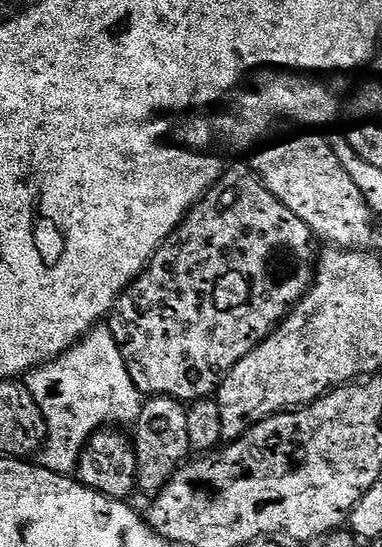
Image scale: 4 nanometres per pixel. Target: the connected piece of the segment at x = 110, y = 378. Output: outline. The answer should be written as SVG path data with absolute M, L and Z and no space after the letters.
M108 326L93 328L59 358L32 368L23 381L47 426L39 463L60 476L73 476L78 471L81 451L93 435L106 426L132 426L141 413L141 391L131 382L123 354Z

